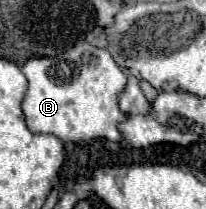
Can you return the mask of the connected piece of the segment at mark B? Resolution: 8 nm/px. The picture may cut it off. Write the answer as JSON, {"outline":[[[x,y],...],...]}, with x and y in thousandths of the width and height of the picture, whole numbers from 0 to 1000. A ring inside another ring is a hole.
{"outline":[[[379,201],[379,230],[340,230],[311,258],[311,287],[146,278],[107,316],[107,344],[136,373],[136,450],[107,526],[155,632],[252,641],[301,679],[350,689],[408,689],[476,660],[524,679],[592,670],[573,593],[612,574],[612,545],[573,517],[573,450],[612,411],[612,354],[524,239]]]}

